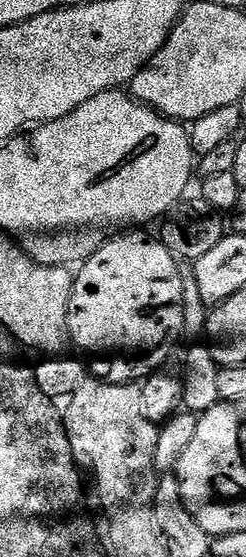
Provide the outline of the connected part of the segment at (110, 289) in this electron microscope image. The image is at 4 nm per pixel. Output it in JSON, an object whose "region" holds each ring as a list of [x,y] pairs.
{"region":[[[129,231],[126,237],[117,237],[114,241],[109,241],[106,245],[101,245],[92,250],[89,256],[85,258],[80,266],[81,270],[76,270],[73,279],[73,290],[69,297],[69,316],[67,318],[67,333],[73,341],[81,349],[86,349],[89,353],[126,353],[130,357],[130,361],[121,361],[117,365],[116,380],[121,383],[129,383],[134,380],[133,373],[138,379],[144,379],[154,372],[169,357],[169,352],[173,349],[173,344],[177,340],[182,340],[184,331],[184,305],[183,305],[183,281],[180,278],[182,266],[179,264],[178,258],[174,257],[171,251],[167,251],[167,247],[156,236],[140,237],[140,232]]]}

